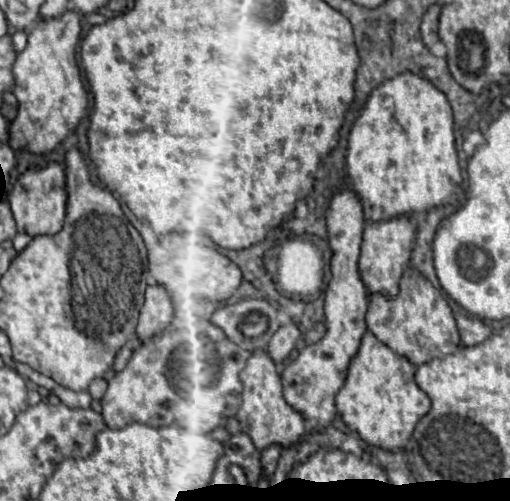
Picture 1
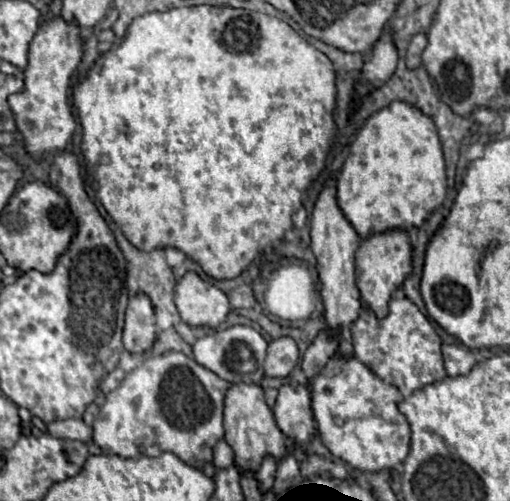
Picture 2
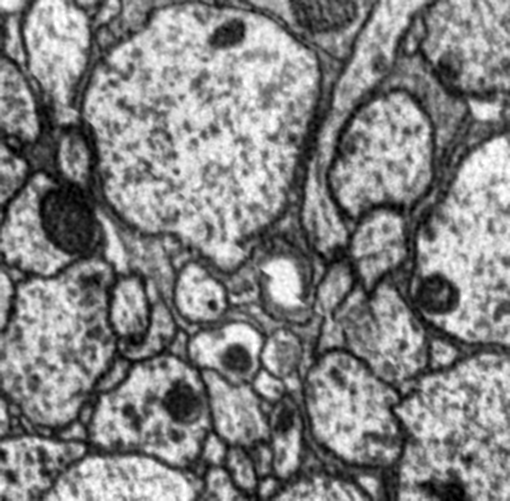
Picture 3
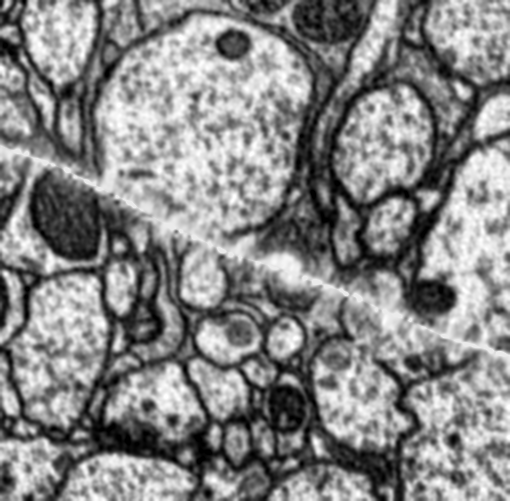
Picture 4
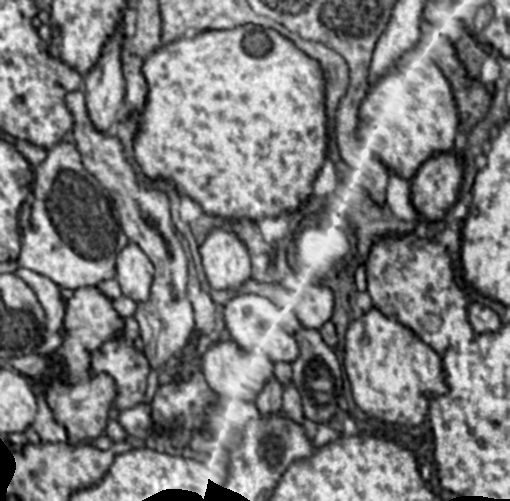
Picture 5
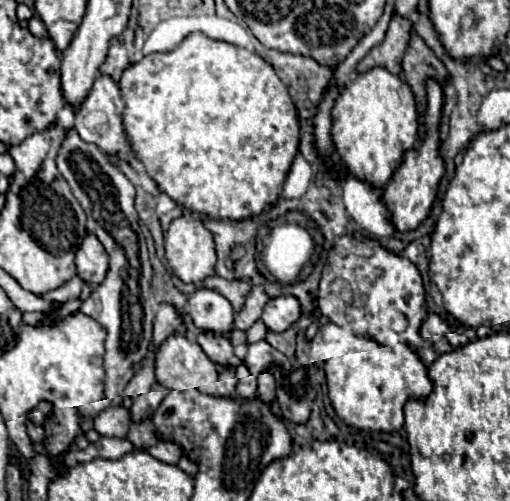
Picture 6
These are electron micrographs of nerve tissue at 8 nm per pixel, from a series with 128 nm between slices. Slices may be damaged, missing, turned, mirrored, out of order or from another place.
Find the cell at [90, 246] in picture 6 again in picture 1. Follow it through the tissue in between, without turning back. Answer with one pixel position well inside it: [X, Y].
[156, 314]

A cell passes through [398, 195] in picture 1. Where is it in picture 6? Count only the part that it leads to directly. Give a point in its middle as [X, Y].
[375, 121]

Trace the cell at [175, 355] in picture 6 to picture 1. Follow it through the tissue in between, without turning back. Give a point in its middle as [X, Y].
[265, 416]

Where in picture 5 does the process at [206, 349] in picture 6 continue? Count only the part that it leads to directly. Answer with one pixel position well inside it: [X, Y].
[281, 346]

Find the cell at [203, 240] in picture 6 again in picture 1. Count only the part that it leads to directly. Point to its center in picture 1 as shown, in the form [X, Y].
[212, 277]

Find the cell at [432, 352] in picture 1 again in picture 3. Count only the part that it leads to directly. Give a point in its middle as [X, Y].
[381, 329]

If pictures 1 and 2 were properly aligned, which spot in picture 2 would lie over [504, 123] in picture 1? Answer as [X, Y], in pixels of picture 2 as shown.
[489, 160]

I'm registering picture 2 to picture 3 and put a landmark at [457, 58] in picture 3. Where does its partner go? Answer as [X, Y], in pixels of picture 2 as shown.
[464, 57]

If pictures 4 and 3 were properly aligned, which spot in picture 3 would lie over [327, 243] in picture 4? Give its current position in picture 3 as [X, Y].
[327, 240]

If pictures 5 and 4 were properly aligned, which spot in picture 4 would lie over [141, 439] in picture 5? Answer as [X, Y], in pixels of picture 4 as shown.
[113, 441]

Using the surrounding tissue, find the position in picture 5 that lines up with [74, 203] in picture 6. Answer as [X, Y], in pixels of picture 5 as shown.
[108, 202]

